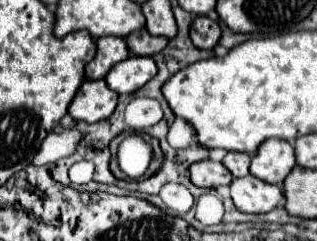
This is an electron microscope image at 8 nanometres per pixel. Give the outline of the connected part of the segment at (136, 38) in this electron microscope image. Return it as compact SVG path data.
M145 29L137 31L137 33L131 33L127 37L127 47L133 55L149 55L151 57L151 55L163 51L163 47L167 43L169 43L167 37L153 37Z

